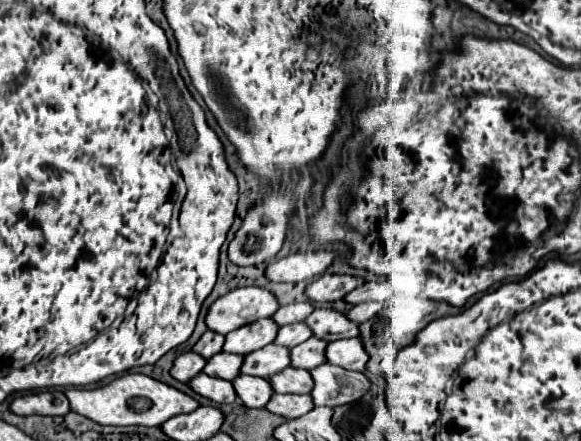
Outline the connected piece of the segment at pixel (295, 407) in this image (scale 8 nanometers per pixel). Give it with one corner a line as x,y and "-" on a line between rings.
273,394
271,400
265,404
265,408
273,414
279,414
287,420
297,418
307,414
313,404
311,404
311,396
303,394
303,396
293,396
293,394

